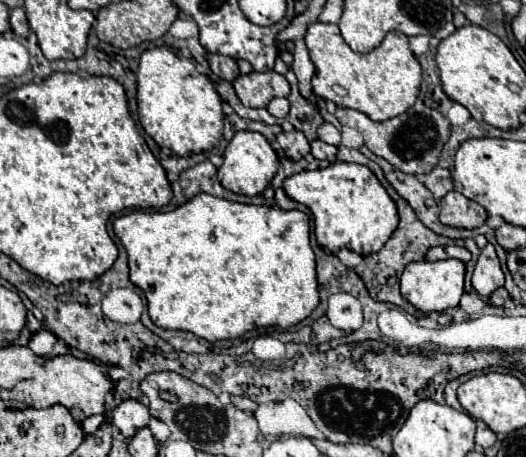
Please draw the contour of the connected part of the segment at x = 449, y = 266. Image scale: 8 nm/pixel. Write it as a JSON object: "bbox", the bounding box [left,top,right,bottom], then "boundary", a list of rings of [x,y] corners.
{"bbox":[399,260,465,312],"boundary":[[[461,260],[411,262],[409,266],[405,266],[399,280],[401,296],[421,312],[443,312],[459,304],[459,298],[463,294],[463,276],[465,276],[465,264]]]}

